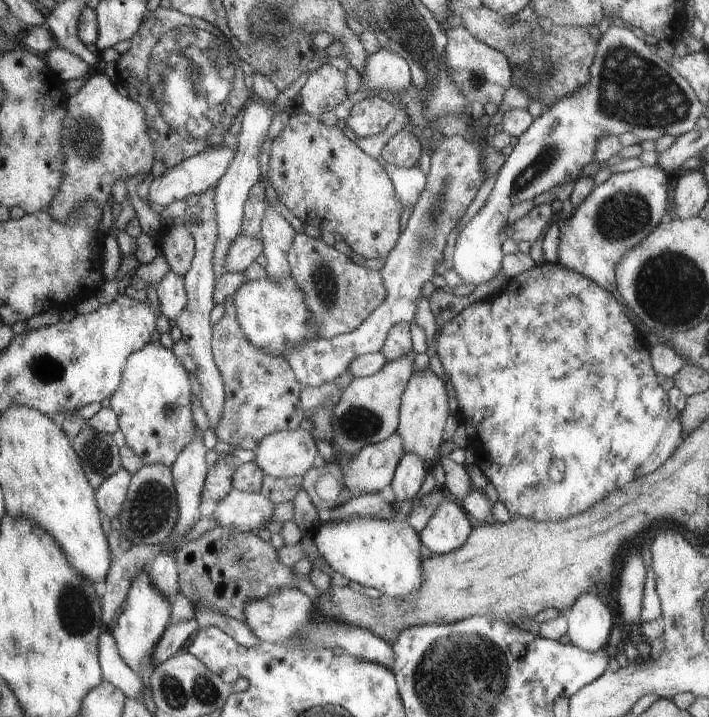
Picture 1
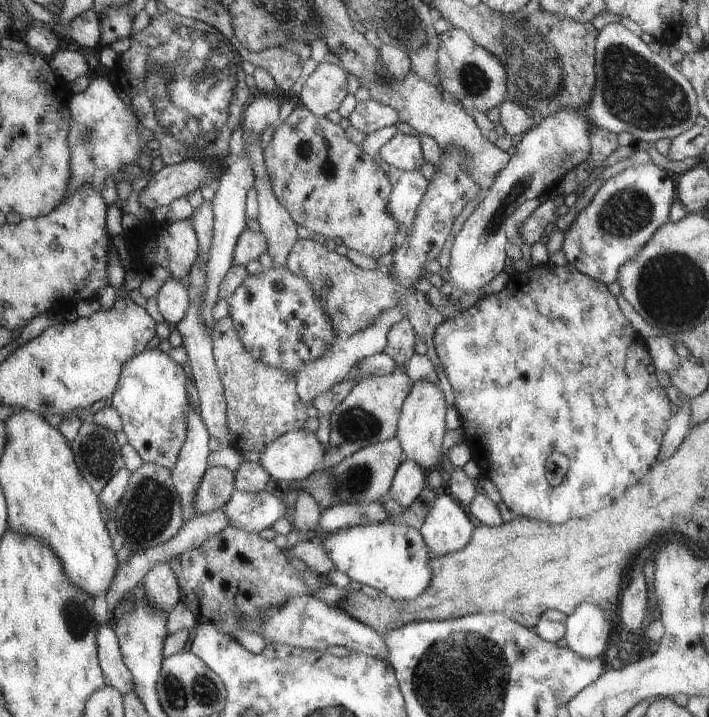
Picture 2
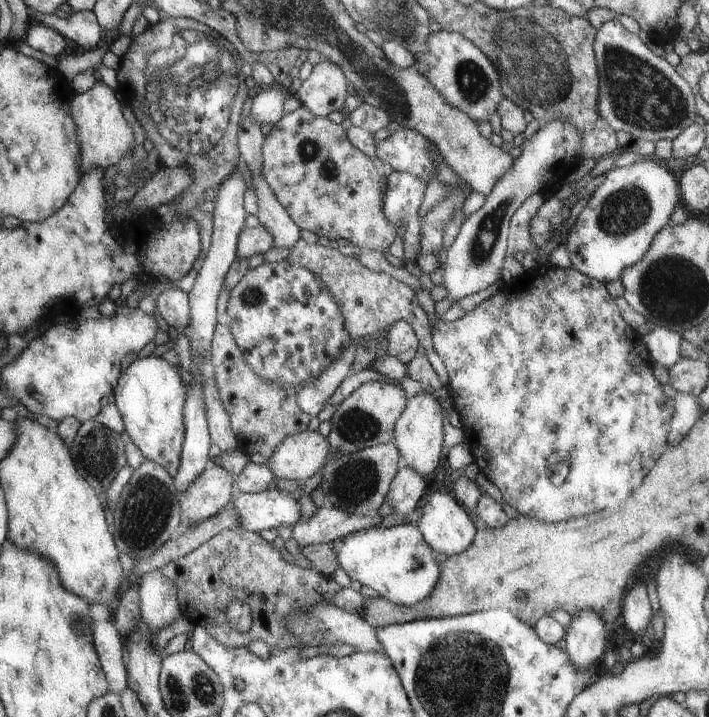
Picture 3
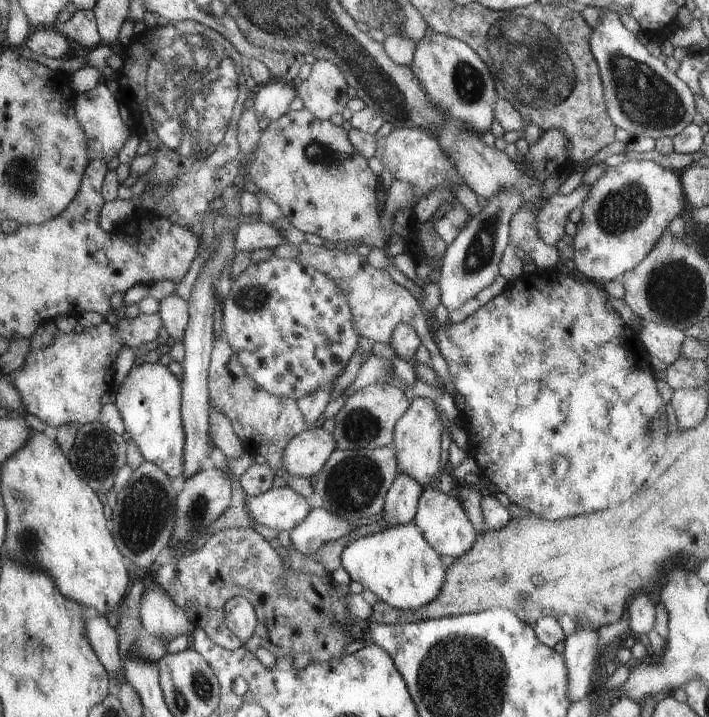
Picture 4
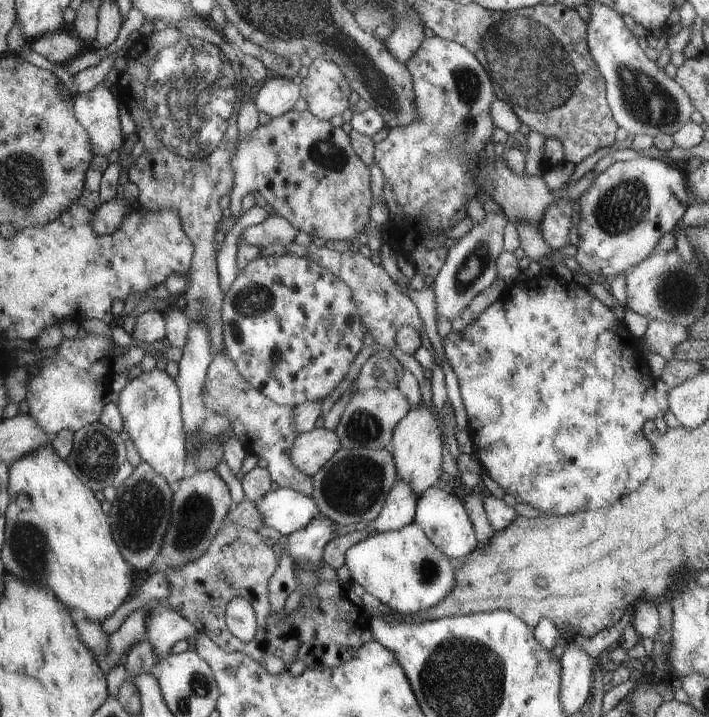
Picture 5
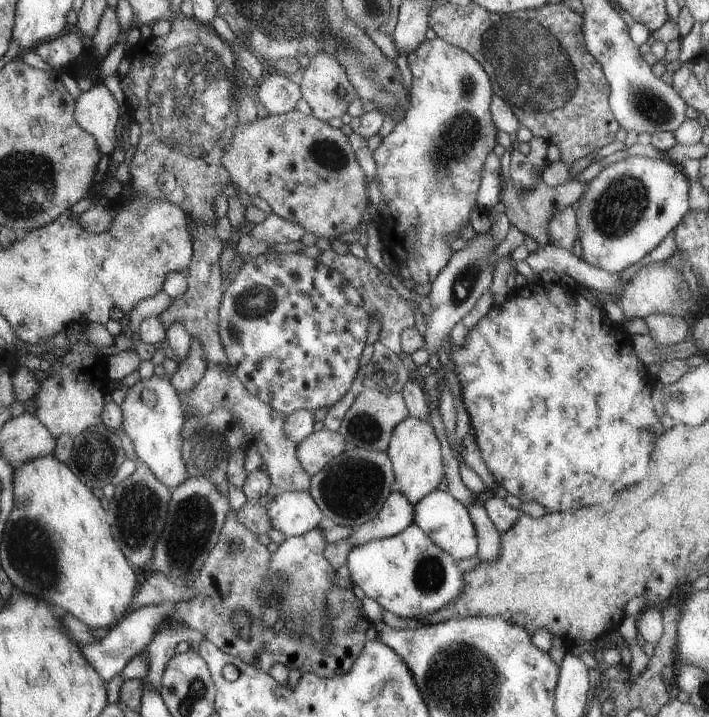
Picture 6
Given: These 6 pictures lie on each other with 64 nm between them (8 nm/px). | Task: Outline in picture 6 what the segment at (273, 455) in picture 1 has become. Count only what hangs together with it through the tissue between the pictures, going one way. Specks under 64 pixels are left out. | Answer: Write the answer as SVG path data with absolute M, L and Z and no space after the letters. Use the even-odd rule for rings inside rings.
M328 429L315 430L308 438L297 444L298 460L304 470L312 477L317 474L330 460L349 449L344 436Z

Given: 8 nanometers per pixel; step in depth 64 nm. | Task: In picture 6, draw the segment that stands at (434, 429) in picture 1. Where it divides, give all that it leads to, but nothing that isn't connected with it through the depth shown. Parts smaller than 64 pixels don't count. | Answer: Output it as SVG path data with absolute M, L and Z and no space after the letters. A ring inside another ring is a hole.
M409 416L393 431L392 441L386 451L394 472L394 488L404 494L410 506L416 506L426 494L434 492L444 476L440 442L426 420Z

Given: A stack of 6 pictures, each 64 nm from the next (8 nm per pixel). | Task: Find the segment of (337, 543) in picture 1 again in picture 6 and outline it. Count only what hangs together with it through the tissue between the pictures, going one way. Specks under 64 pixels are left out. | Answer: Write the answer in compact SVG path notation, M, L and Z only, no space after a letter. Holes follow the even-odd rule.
M412 522L396 536L370 540L362 546L352 548L345 564L350 570L351 580L366 593L366 597L375 600L384 610L400 618L418 620L426 614L438 612L448 602L462 598L462 592L466 590L464 572L460 572L454 562L456 560L448 552L438 547L421 527Z

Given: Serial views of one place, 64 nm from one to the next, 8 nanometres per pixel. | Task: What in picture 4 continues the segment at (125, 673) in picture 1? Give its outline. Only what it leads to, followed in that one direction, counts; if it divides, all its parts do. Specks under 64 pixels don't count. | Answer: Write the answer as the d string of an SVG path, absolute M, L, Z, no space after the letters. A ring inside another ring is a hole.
M106 616L85 620L86 638L90 646L101 658L101 664L110 674L110 679L122 678L122 660L119 659L119 635L115 628L108 624Z

